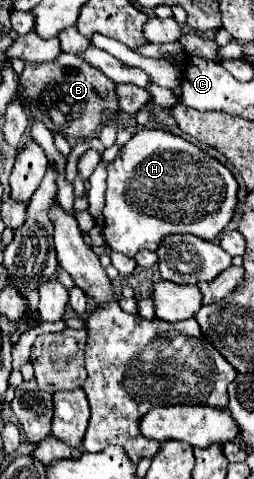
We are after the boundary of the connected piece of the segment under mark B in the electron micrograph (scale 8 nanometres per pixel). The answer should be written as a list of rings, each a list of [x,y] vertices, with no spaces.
[[[60,53],[48,63],[26,63],[20,85],[28,99],[28,115],[42,121],[52,133],[60,133],[64,137],[90,139],[100,129],[102,109],[120,113],[114,83],[72,53]]]

